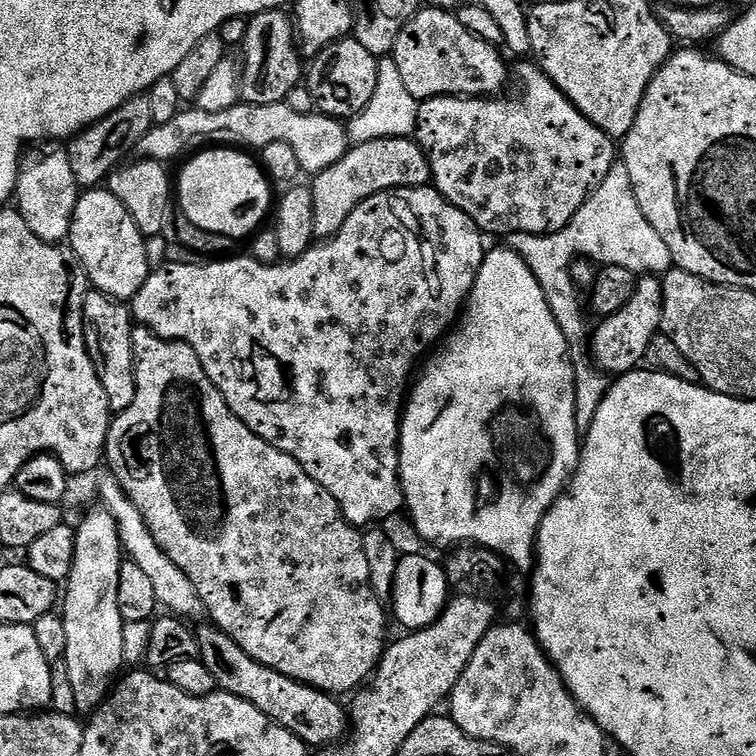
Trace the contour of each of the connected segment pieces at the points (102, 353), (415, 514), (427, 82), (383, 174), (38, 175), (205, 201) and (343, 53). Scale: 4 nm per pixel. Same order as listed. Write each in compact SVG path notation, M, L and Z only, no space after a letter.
M95 290L89 291L84 303L84 341L88 344L88 353L102 382L102 390L106 390L110 410L114 414L126 410L126 406L134 402L136 393L133 327L132 310L127 303L111 300L106 294Z
M501 246L485 251L484 261L478 270L472 292L458 317L458 323L444 337L442 343L431 353L432 361L420 377L415 377L406 396L406 407L400 417L400 485L404 495L404 508L420 537L429 545L479 546L488 548L497 556L512 564L520 572L531 573L536 558L536 532L542 526L542 518L554 506L557 498L568 487L568 481L576 472L580 461L582 434L576 428L574 418L574 382L576 370L570 353L570 345L562 334L538 278L530 274L530 266L513 248Z
M421 7L406 22L391 57L396 60L403 83L419 102L435 96L495 97L508 84L508 68L495 44L482 42L458 18L443 8Z
M390 137L352 144L334 166L326 166L326 170L311 177L314 234L317 238L334 237L342 226L346 226L346 218L350 218L366 198L374 198L379 192L391 192L394 188L423 188L431 179L430 162L415 139Z
M67 151L52 152L32 165L21 167L20 177L14 193L15 207L26 218L26 226L42 238L42 242L59 244L67 241L70 226L74 218L74 206L78 202L82 189L70 170L70 158Z
M212 148L209 152L198 153L181 170L180 180L178 176L178 208L183 216L194 222L194 226L202 226L202 230L210 230L214 234L248 238L265 223L264 215L267 212L269 215L274 204L274 196L272 200L272 192L268 189L270 180L261 165L256 160L252 161L247 151L244 152Z
M345 38L323 48L319 54L311 57L310 67L306 72L306 87L314 98L316 108L325 116L337 118L353 118L359 115L374 97L374 90L378 87L379 64L380 60L374 54L370 54L370 50L362 46L362 42L354 38Z

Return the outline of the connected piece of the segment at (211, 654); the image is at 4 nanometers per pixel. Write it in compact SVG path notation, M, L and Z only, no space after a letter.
M207 627L195 629L198 658L206 666L206 670L210 670L219 691L234 694L234 698L242 698L250 702L250 706L258 706L258 710L262 710L266 718L290 730L290 734L297 736L309 749L319 750L345 739L350 728L350 716L337 697L308 684L299 684L286 674L278 674L278 670L250 658L250 654L246 654L246 650L242 650L242 646L234 642L234 638L230 638L219 628Z

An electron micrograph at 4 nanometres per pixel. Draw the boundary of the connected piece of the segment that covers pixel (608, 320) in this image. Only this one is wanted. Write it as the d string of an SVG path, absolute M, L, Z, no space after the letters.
M644 274L636 281L634 298L622 310L612 316L605 316L599 321L600 325L593 327L590 332L592 344L591 363L605 374L619 378L625 372L639 369L645 363L650 342L661 335L662 310L664 309L664 286L655 275Z

